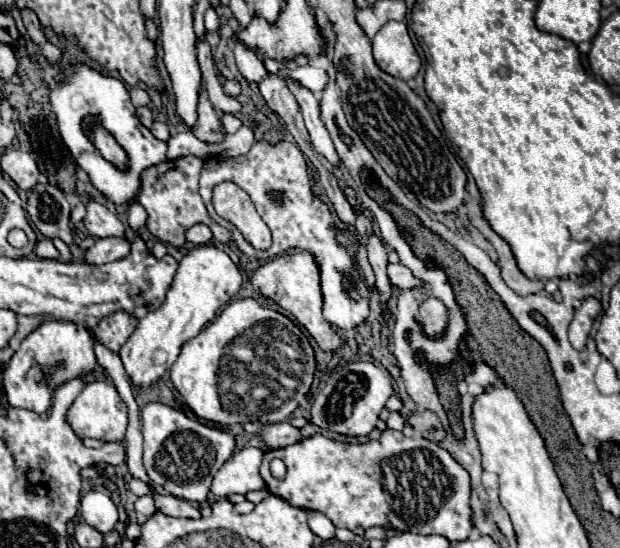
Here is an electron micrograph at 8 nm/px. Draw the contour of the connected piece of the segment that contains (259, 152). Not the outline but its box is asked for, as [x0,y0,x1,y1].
[199,141,369,331]

